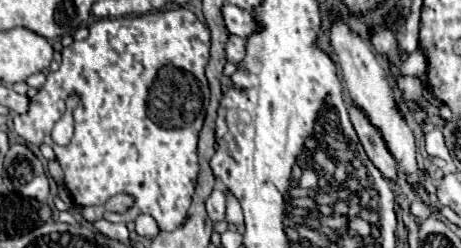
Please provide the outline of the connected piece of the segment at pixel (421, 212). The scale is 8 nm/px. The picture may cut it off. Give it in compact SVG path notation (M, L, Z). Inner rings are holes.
M413 202L413 204L411 204L411 214L417 216L417 218L421 218L421 220L429 218L429 216L435 214L435 212L441 212L441 208L437 208L437 206L431 208L431 206L423 204L423 202Z

